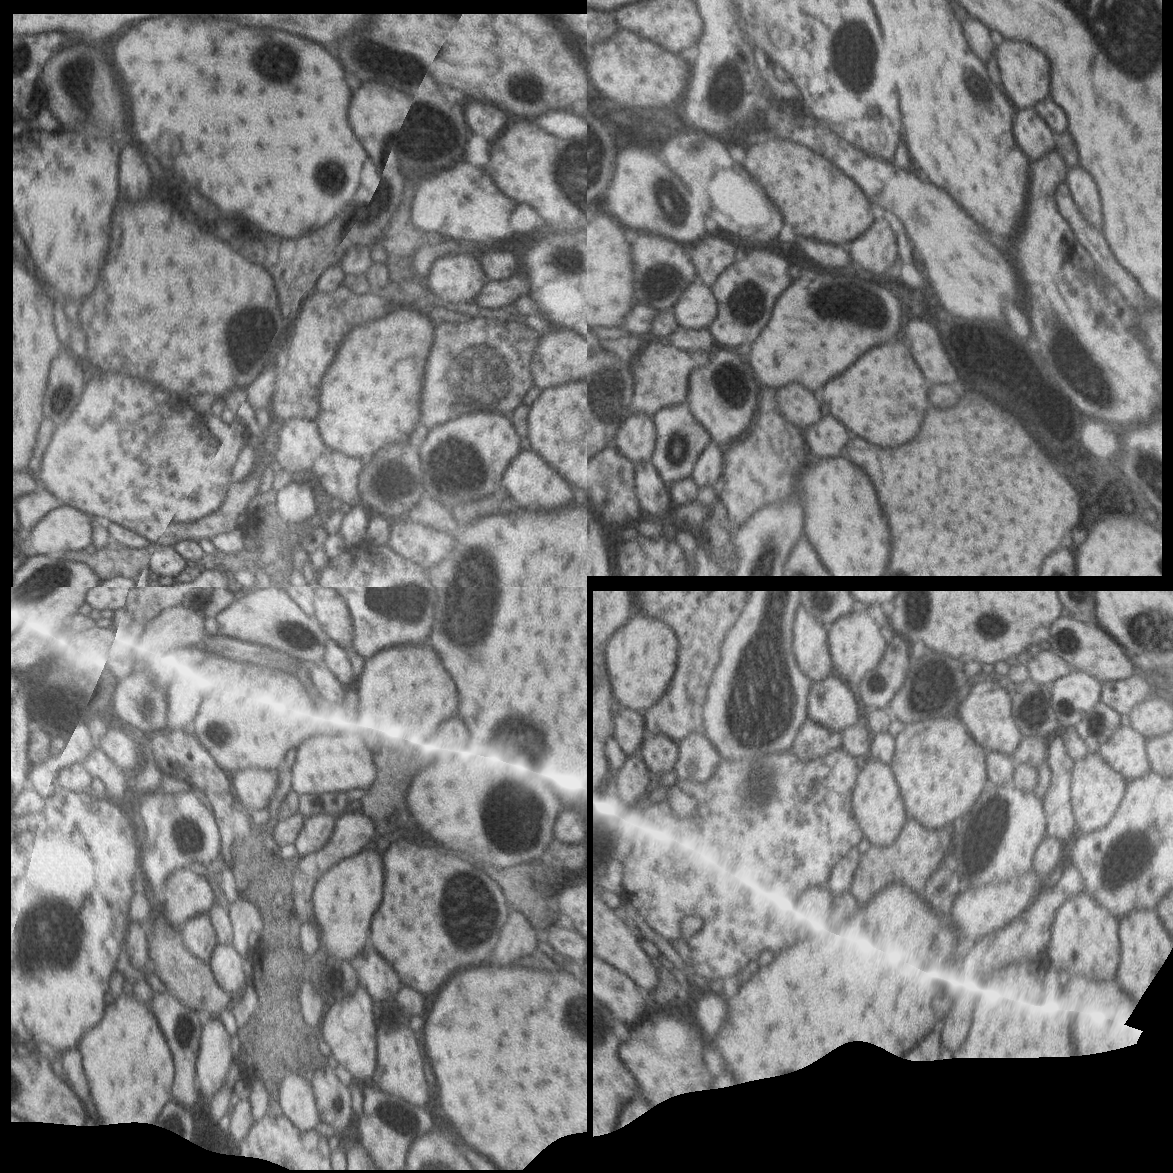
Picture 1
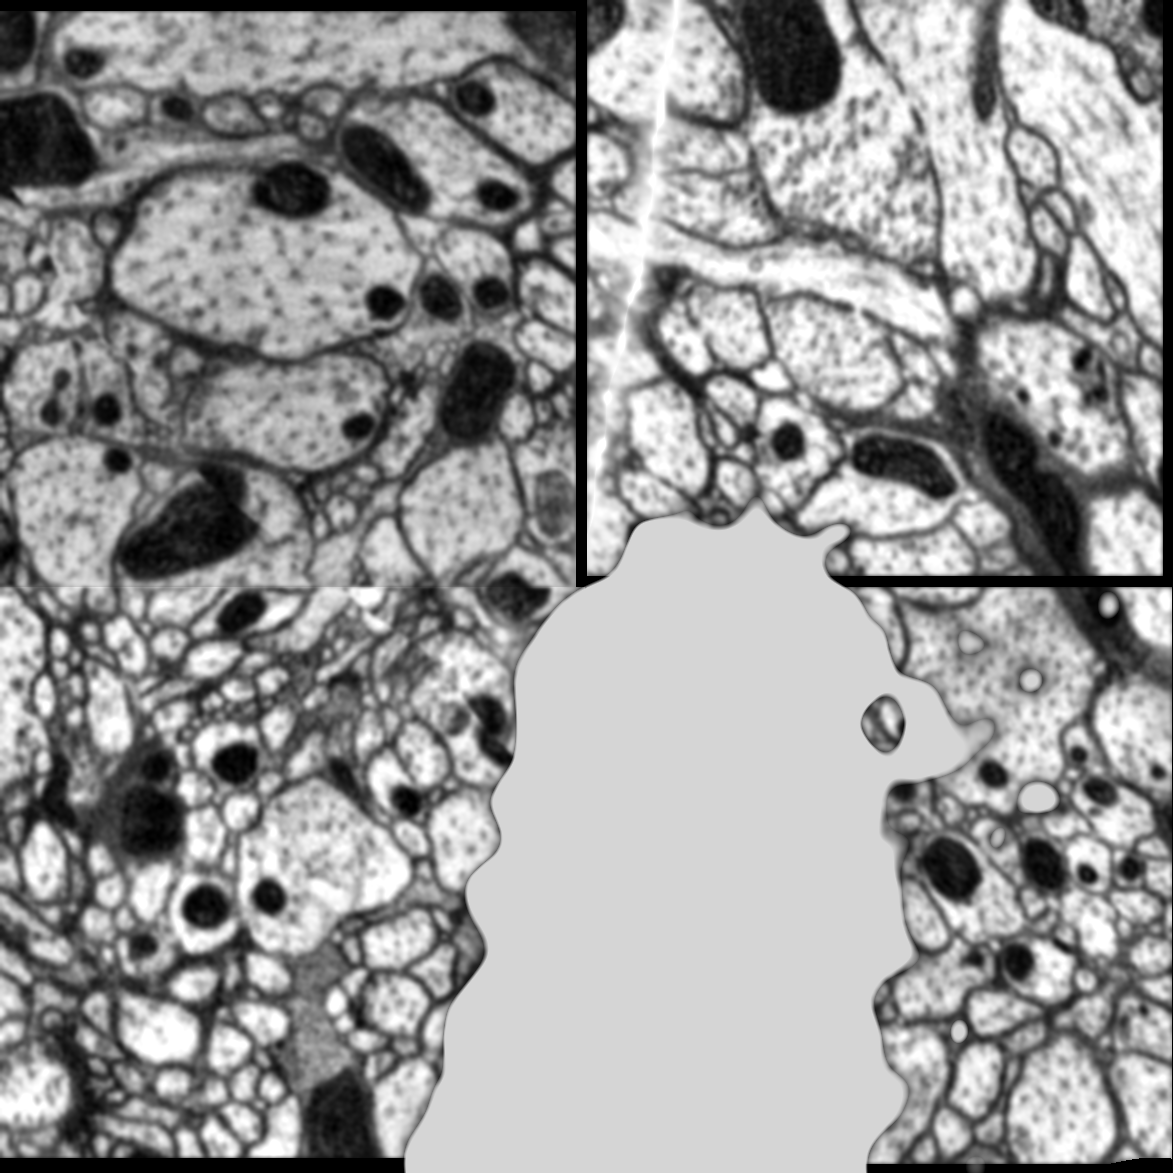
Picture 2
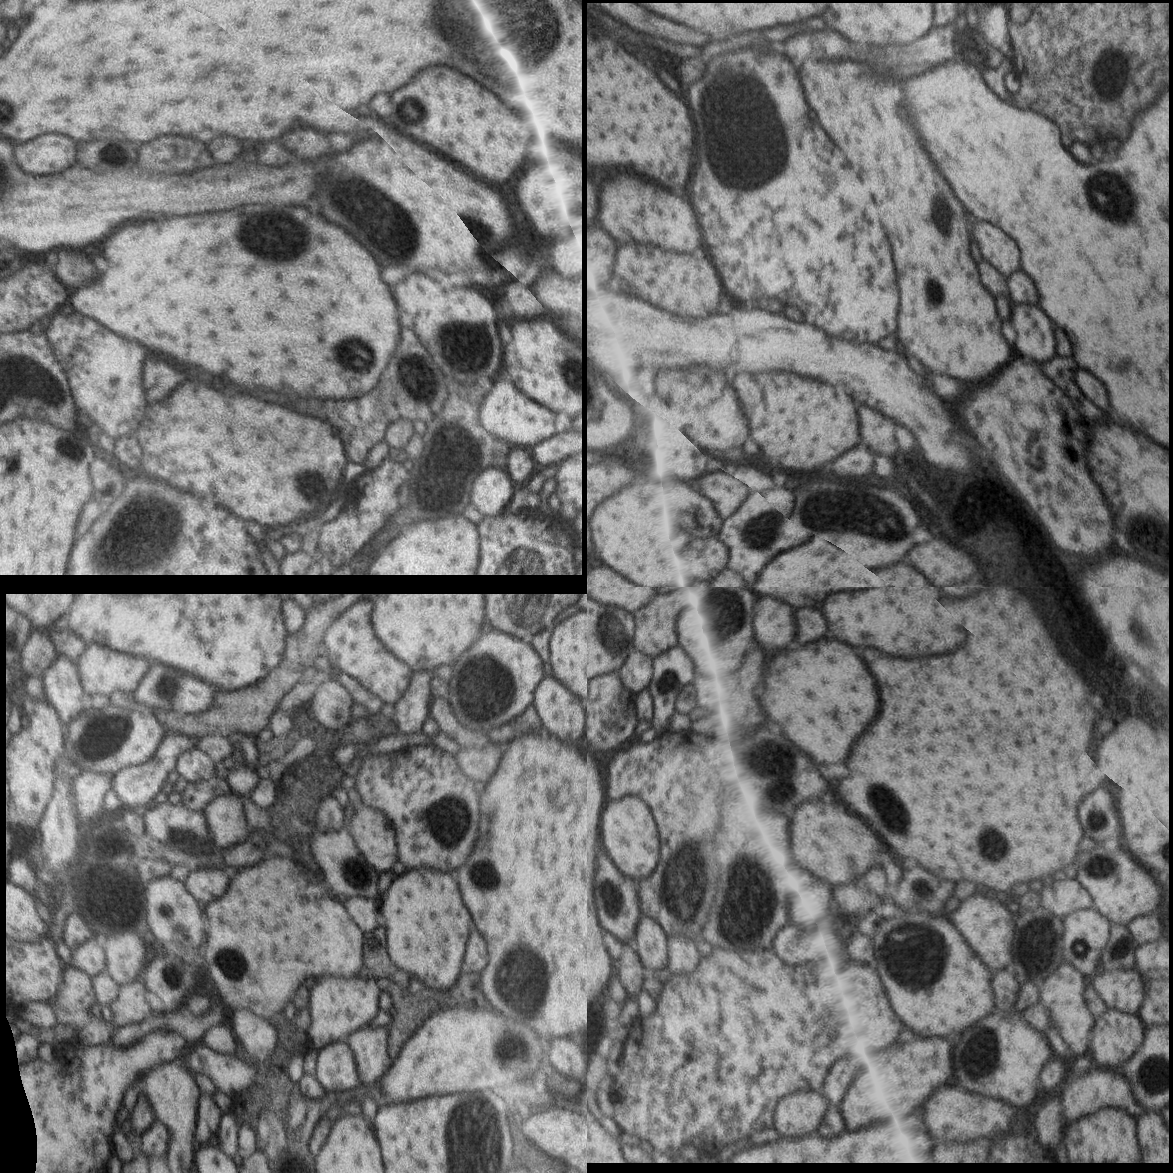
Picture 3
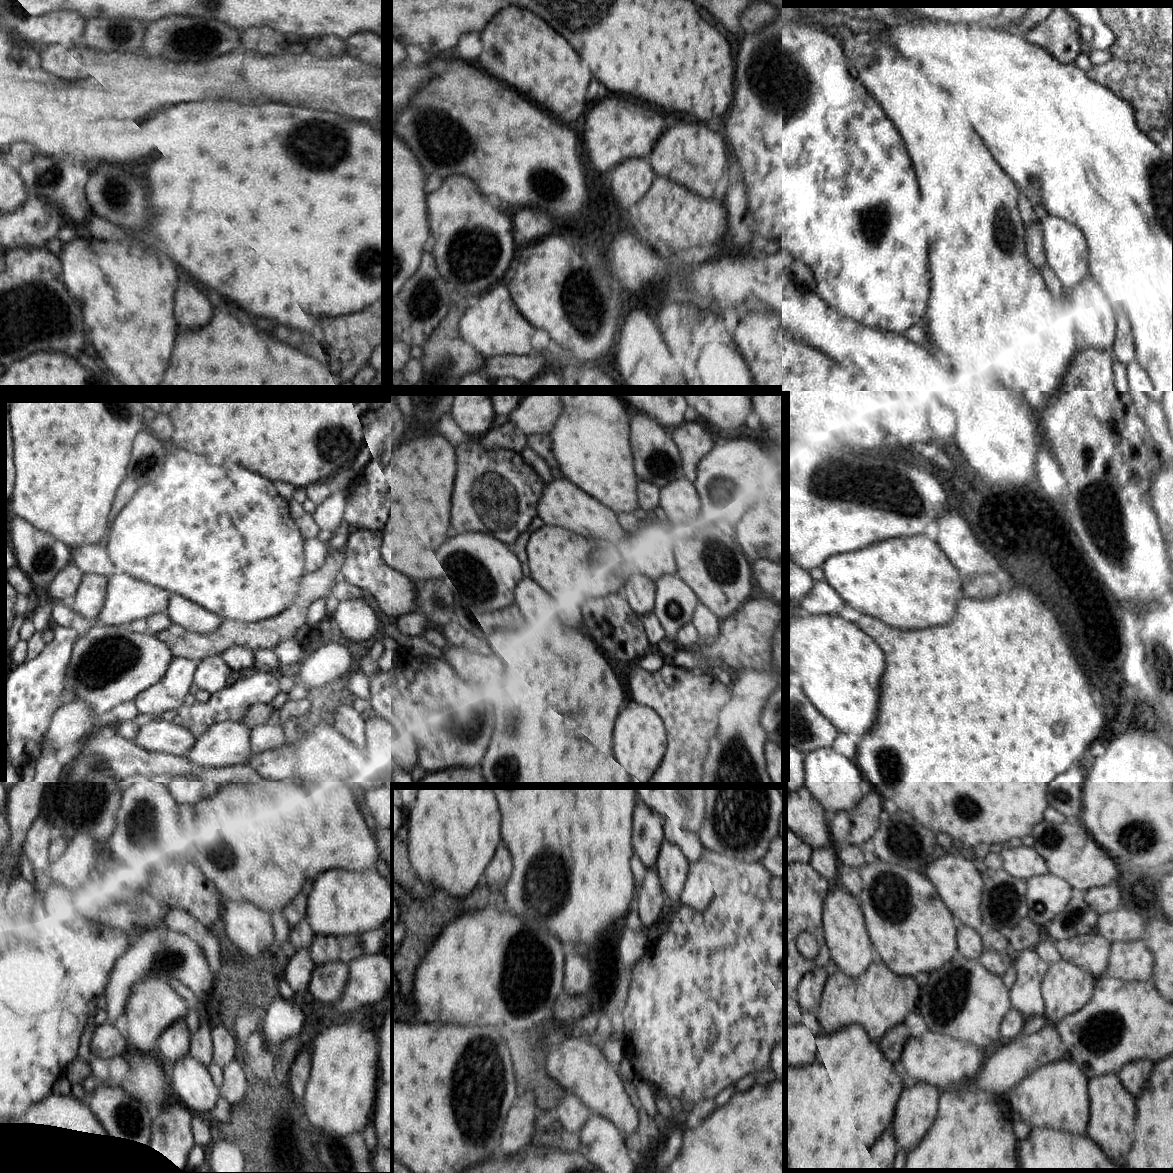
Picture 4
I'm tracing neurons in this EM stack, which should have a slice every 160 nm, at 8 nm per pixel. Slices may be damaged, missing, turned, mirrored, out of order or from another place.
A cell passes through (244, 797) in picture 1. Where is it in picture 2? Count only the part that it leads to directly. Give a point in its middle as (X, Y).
(272, 975)

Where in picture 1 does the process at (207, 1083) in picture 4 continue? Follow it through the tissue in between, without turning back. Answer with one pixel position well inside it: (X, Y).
(227, 966)

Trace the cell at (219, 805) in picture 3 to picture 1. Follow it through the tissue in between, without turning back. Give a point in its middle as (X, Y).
(180, 627)

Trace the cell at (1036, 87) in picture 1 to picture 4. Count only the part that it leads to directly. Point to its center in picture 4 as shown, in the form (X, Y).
(1067, 251)

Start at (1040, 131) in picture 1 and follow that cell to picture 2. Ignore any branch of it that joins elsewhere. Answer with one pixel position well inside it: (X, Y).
(1083, 282)

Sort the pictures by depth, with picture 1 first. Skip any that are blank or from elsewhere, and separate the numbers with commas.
1, 4, 3, 2

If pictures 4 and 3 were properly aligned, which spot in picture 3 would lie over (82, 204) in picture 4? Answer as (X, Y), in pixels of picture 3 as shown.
(57, 282)

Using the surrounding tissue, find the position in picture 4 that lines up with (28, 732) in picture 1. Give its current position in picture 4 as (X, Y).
(26, 828)

